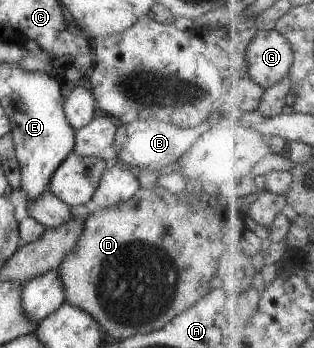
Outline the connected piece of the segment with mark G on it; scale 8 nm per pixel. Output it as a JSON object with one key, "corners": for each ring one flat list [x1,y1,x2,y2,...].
{"corners":[[278,30,259,31,249,49,250,77,254,82,271,89,289,80,295,64,295,48]]}

